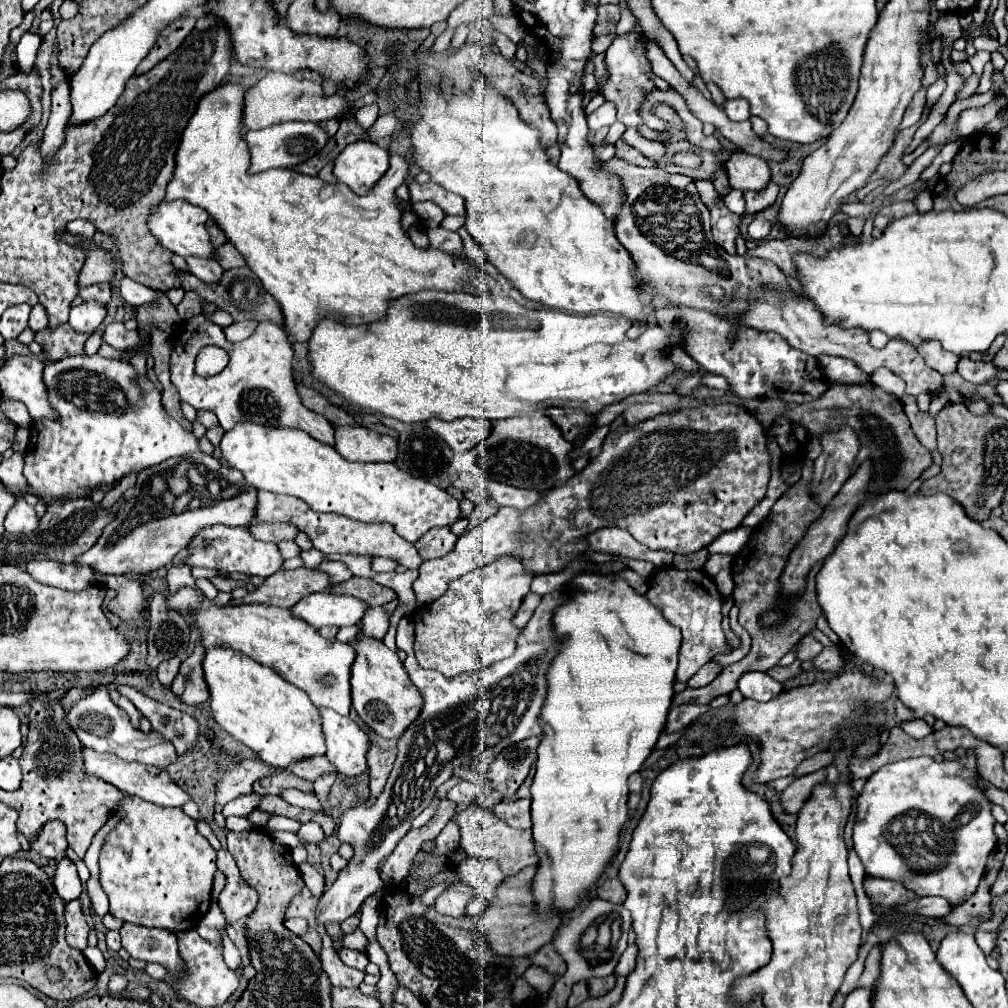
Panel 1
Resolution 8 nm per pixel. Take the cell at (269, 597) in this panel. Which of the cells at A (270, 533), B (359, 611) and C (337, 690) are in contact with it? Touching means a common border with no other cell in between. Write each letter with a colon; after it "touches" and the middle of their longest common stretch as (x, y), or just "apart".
A: apart
B: touches (309, 595)
C: touches (261, 604)

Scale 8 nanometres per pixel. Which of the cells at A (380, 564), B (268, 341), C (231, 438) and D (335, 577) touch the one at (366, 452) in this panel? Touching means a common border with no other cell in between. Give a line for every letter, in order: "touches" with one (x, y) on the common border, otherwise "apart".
A: apart
B: touches (334, 437)
C: touches (359, 461)
D: apart

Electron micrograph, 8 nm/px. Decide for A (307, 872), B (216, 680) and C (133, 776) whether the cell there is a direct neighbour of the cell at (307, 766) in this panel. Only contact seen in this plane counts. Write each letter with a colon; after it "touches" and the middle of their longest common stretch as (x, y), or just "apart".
A: apart
B: touches (305, 759)
C: apart

